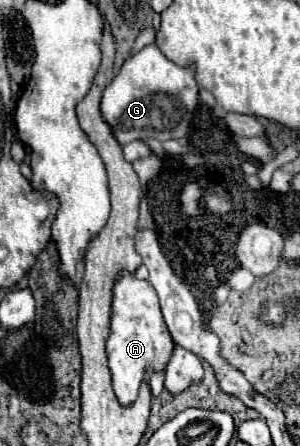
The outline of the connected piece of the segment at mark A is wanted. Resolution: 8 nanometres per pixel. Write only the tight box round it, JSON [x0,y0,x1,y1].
[106,272,174,406]

